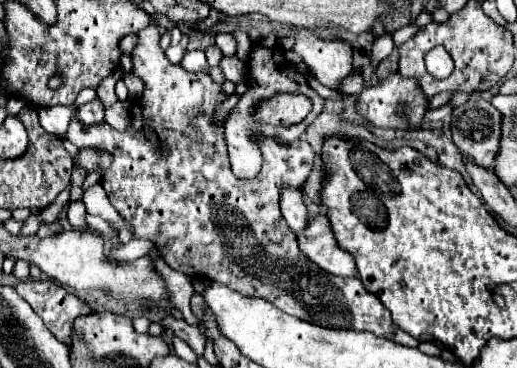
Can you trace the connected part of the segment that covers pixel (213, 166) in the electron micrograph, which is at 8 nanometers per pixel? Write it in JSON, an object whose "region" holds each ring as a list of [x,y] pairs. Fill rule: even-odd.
{"region":[[[148,25],[136,35],[138,45],[132,51],[134,73],[146,83],[146,91],[132,107],[128,131],[114,131],[108,123],[86,127],[74,117],[66,133],[66,139],[80,149],[100,147],[114,155],[114,165],[106,171],[110,181],[106,181],[104,173],[100,183],[110,203],[134,227],[134,235],[150,239],[162,259],[188,277],[218,281],[246,297],[262,297],[278,303],[294,317],[322,327],[370,331],[400,345],[418,347],[418,339],[394,327],[390,311],[386,313],[378,295],[366,291],[360,279],[330,277],[310,263],[298,249],[296,235],[286,227],[278,209],[280,191],[282,187],[300,189],[308,179],[314,163],[310,143],[304,137],[290,145],[262,139],[262,171],[254,179],[238,179],[226,155],[224,127],[214,125],[212,119],[214,109],[224,101],[222,87],[212,81],[209,71],[188,73],[180,65],[172,65],[158,45],[158,27]],[[158,147],[168,149],[166,159],[156,157]],[[132,187],[134,203],[126,203]],[[284,293],[294,295],[296,305],[286,297],[284,301],[278,299]]]}

